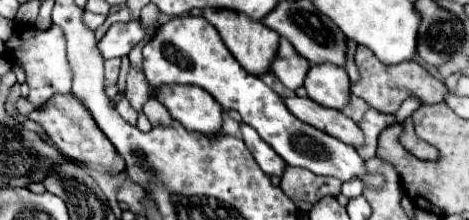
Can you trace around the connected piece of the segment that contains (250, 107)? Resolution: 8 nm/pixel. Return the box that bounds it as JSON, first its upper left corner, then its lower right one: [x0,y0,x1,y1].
[142,18,384,188]

